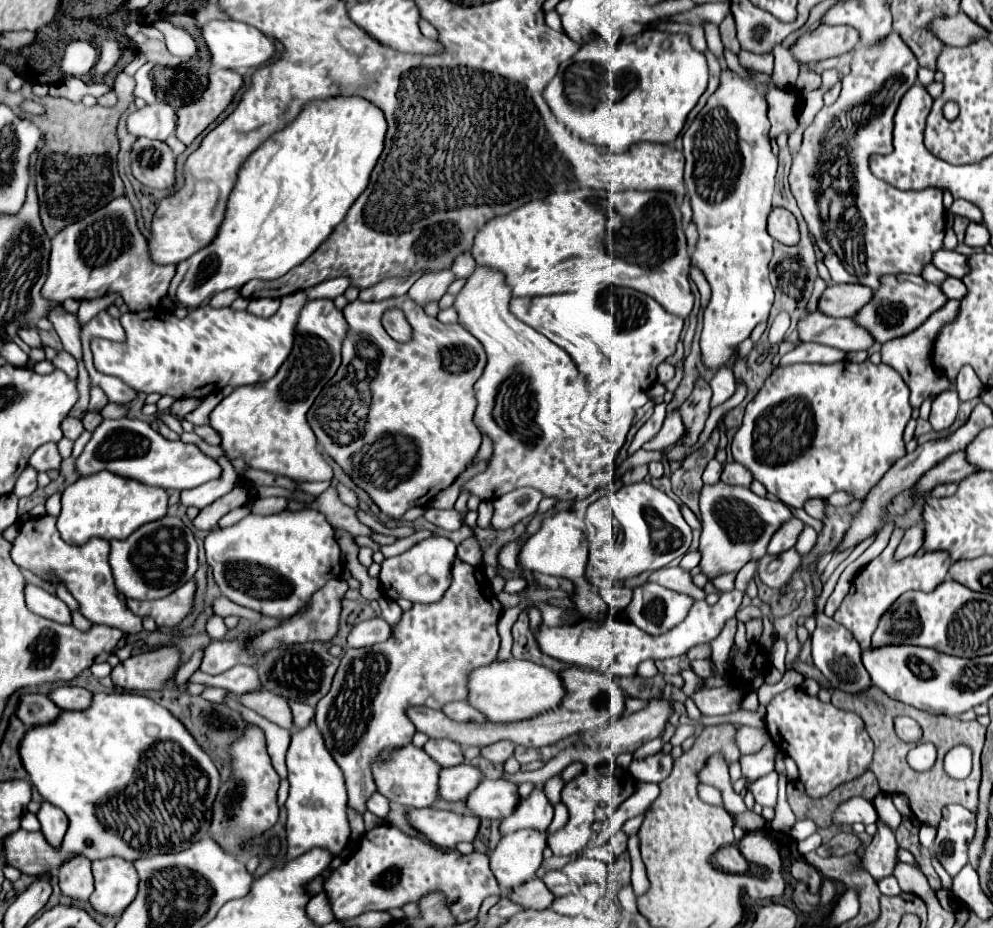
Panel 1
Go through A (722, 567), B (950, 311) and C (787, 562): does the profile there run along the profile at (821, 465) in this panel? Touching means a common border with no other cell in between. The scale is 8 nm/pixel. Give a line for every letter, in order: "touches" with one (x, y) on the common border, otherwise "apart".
A: touches (781, 501)
B: touches (904, 382)
C: apart

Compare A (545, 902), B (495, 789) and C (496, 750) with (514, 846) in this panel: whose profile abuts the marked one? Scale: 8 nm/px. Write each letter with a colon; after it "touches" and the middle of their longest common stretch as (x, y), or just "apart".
A: touches (521, 884)
B: apart
C: apart

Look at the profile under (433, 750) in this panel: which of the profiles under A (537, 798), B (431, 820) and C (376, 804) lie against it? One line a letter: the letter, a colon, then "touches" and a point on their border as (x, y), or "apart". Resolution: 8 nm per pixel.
A: apart
B: apart
C: apart

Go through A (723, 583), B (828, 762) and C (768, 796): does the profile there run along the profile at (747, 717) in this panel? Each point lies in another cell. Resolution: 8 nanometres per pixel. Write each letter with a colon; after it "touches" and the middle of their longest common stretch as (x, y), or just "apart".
A: apart
B: touches (764, 716)
C: apart

